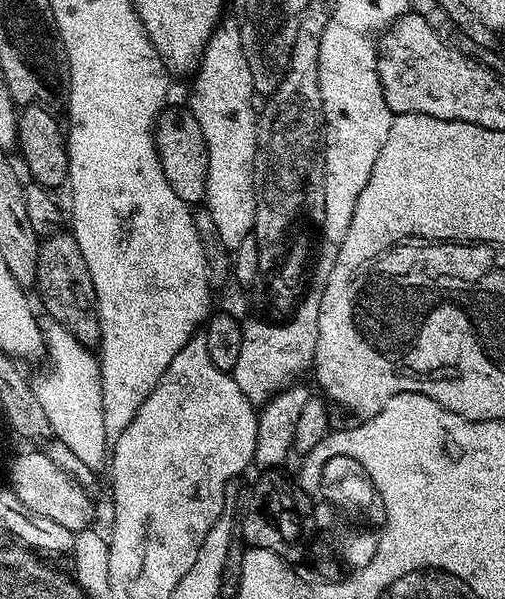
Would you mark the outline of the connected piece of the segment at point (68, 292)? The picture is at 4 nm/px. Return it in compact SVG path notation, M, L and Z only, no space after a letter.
M53 231L49 237L37 247L37 283L35 292L41 296L41 305L48 316L55 318L79 343L87 347L97 347L101 343L101 324L97 318L97 296L91 283L91 271L87 271L87 263L83 259L83 251L79 251L79 243L72 232L57 233Z

